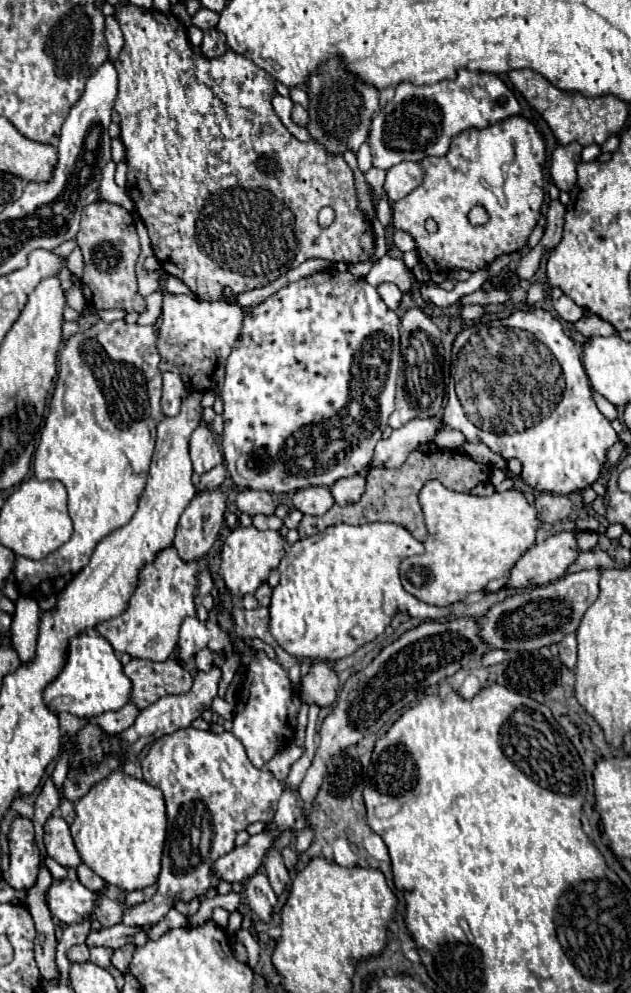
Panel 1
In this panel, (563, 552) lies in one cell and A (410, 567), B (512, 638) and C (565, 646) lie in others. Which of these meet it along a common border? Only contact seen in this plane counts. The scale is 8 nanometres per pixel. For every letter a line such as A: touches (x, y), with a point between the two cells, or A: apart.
A: touches (520, 556)
B: touches (540, 585)
C: apart

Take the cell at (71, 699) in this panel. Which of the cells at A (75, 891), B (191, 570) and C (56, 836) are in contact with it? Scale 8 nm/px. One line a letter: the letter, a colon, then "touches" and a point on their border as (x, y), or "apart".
A: apart
B: touches (106, 640)
C: apart

